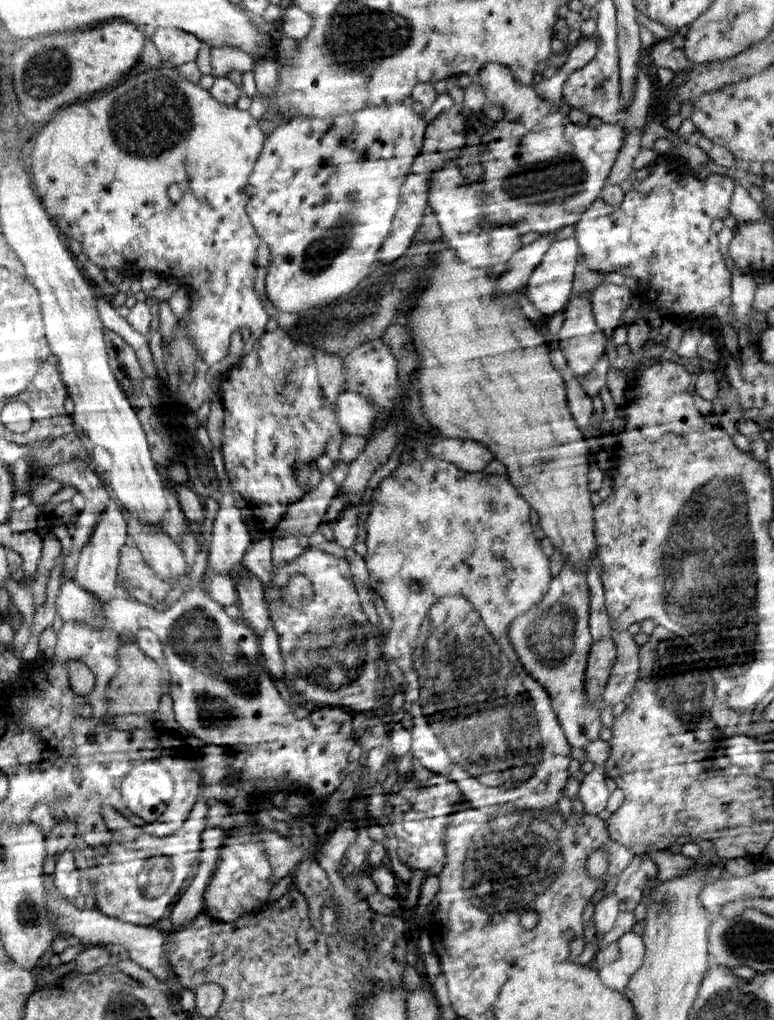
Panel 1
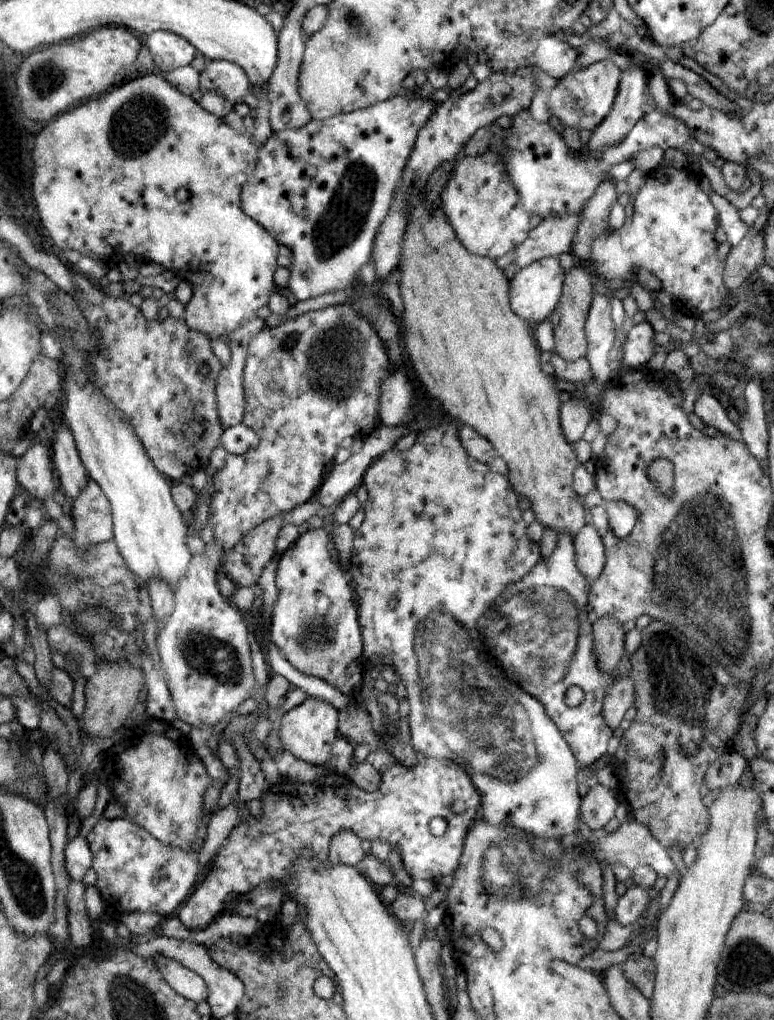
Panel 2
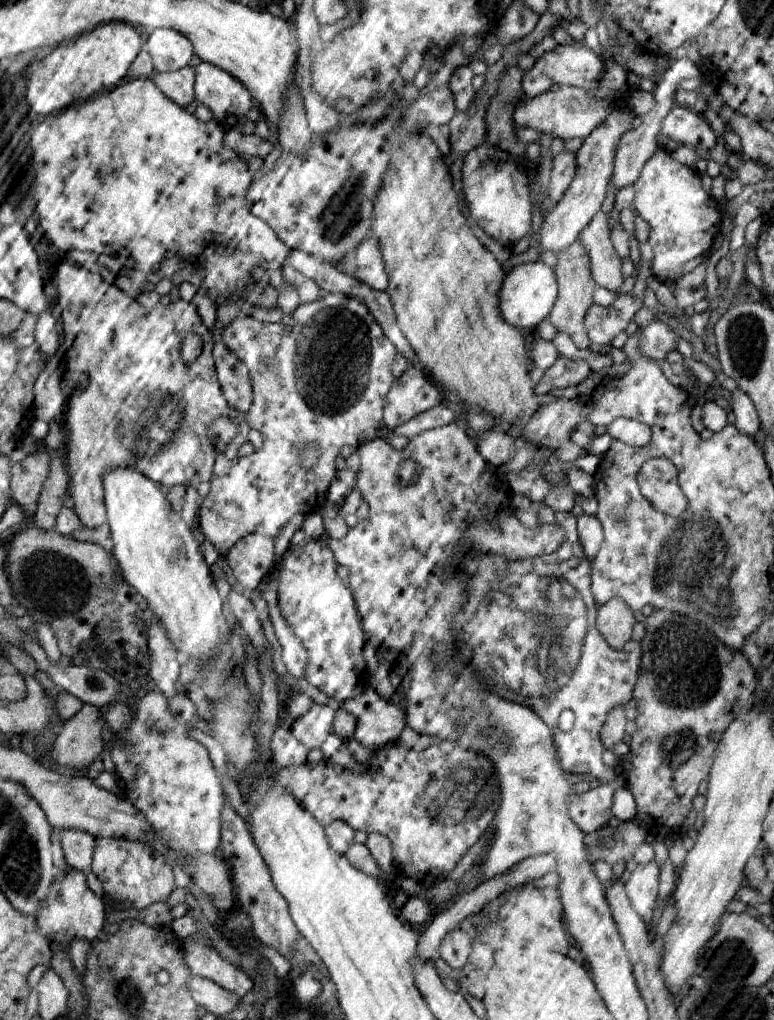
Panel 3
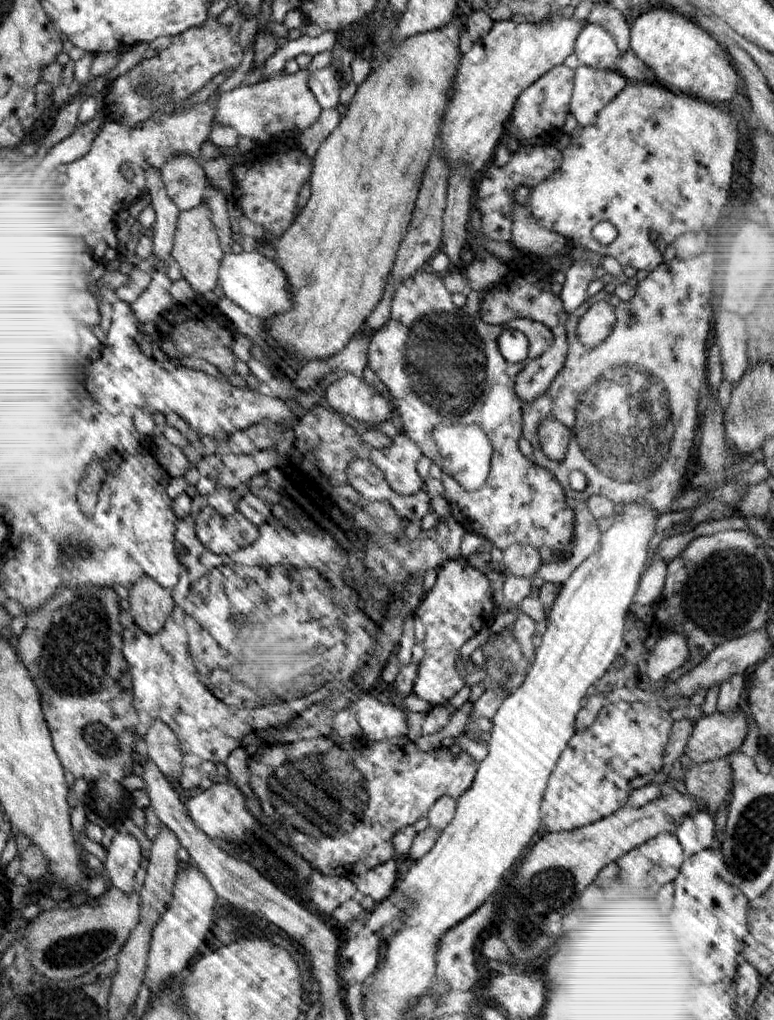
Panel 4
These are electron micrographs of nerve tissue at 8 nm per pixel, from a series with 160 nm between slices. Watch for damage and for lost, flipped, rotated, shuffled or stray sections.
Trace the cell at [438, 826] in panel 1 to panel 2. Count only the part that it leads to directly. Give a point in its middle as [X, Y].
[300, 818]

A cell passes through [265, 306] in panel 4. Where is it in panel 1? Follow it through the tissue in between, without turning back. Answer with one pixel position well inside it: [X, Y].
[550, 284]

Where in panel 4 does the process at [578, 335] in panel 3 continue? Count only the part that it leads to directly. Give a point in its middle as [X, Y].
[198, 252]

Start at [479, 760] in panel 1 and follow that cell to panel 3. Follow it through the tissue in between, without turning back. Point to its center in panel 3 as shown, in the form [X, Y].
[394, 558]

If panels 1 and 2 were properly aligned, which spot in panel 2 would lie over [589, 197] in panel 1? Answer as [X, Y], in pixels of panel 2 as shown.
[585, 201]

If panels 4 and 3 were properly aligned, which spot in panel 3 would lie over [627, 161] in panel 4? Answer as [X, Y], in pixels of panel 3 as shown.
[143, 165]

